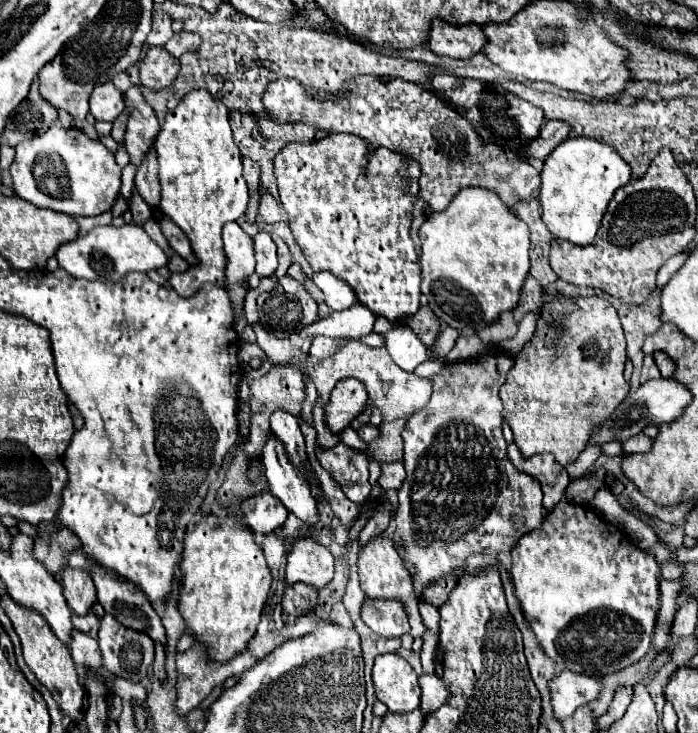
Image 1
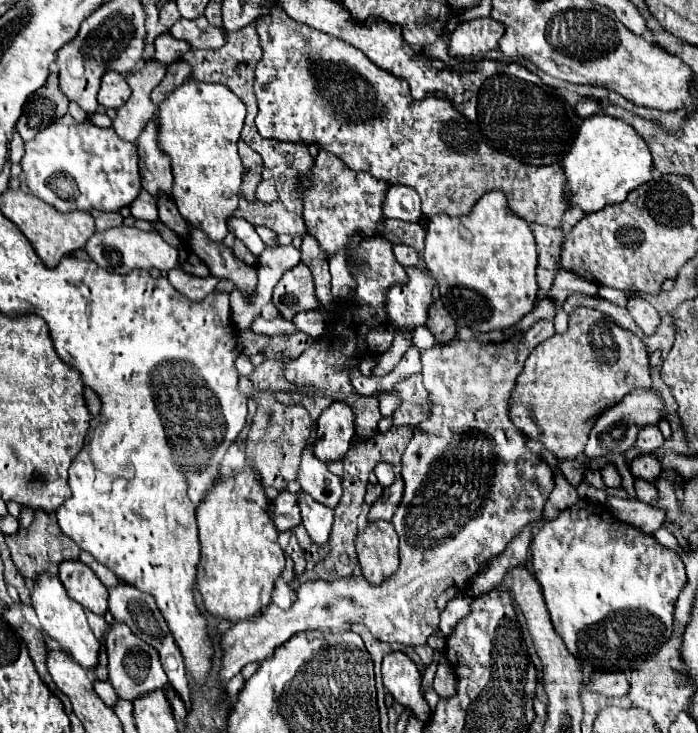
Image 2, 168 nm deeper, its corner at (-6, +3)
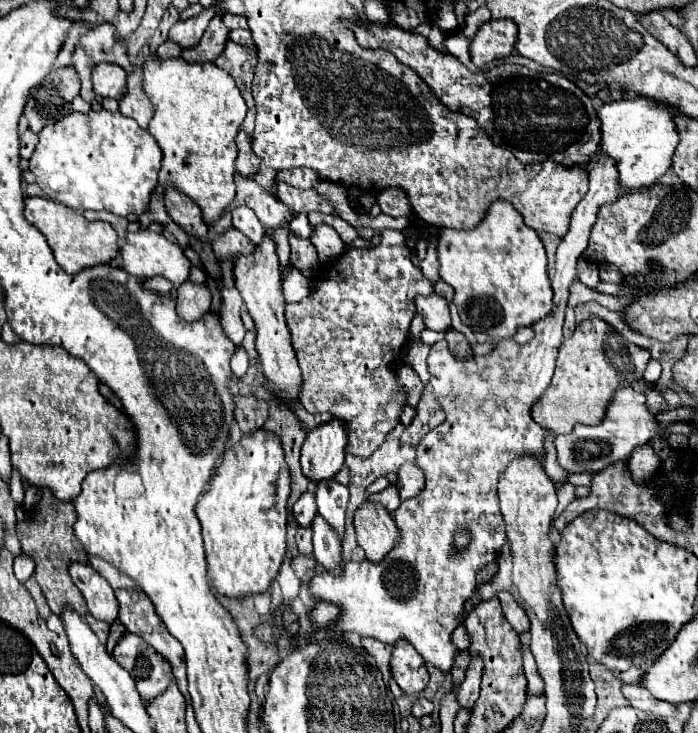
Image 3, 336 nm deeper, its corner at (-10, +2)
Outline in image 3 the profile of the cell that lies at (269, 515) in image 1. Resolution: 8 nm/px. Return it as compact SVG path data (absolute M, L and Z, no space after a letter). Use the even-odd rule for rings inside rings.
M306 490L306 492L300 496L300 500L298 500L298 502L294 504L294 508L292 508L292 514L294 514L298 526L302 526L302 528L310 526L314 514L316 514L316 506L314 506L314 490Z

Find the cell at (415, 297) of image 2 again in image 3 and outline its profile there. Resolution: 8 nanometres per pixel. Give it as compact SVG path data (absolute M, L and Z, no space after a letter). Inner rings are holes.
M432 292L430 296L418 296L414 298L416 314L422 316L424 326L436 332L444 332L450 328L450 312L448 312L448 302Z

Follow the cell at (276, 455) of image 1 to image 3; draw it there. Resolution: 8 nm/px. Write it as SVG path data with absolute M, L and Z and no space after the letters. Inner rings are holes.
M316 514L312 520L312 540L314 540L314 558L322 564L328 572L342 570L340 566L340 538L338 532L320 516Z

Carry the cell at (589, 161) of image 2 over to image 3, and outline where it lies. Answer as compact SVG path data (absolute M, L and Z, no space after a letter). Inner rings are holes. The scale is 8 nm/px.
M630 98L608 102L596 110L602 122L602 142L600 154L616 162L618 184L626 188L650 188L658 178L670 168L674 150L678 146L678 134L672 122L672 112L656 108L656 102L650 98Z

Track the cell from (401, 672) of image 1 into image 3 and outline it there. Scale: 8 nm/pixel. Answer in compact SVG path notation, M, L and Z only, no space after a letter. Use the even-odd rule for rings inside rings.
M408 642L394 644L390 672L404 694L418 694L428 684L428 670L424 658L412 646L408 646Z

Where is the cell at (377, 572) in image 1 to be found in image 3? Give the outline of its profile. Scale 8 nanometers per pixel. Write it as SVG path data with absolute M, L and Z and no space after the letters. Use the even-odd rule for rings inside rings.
M364 502L354 516L358 546L366 552L366 560L378 564L400 540L400 530L392 514L378 504Z

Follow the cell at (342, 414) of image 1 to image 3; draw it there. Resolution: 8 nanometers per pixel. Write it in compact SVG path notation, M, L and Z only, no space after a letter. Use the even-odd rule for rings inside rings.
M338 418L310 430L302 446L302 472L316 482L334 478L344 466L346 440L346 426Z

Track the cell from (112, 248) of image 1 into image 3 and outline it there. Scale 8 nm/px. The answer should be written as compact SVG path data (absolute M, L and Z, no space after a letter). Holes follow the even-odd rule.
M152 230L126 232L126 242L120 246L120 256L122 256L122 268L128 274L132 274L136 278L164 276L174 284L174 288L178 288L182 280L188 280L188 270L192 266L176 242L170 242L162 234L152 232Z

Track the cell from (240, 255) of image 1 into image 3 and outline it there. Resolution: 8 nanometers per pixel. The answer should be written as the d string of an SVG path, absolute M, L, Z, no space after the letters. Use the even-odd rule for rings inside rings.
M238 206L232 210L232 222L234 222L234 228L240 230L246 238L250 238L254 244L260 244L264 240L264 228L260 224L260 220L256 218L256 214L246 208L246 206Z

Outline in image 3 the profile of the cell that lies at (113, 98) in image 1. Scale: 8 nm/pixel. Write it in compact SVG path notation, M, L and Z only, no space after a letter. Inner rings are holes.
M98 64L92 72L92 82L100 98L122 100L126 94L126 72L118 64Z

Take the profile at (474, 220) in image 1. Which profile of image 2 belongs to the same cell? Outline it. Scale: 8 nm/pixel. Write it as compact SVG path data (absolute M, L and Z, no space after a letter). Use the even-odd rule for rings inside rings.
M488 191L466 217L432 217L422 255L458 327L472 327L480 333L508 329L538 303L536 241L530 225L510 211L502 191Z

